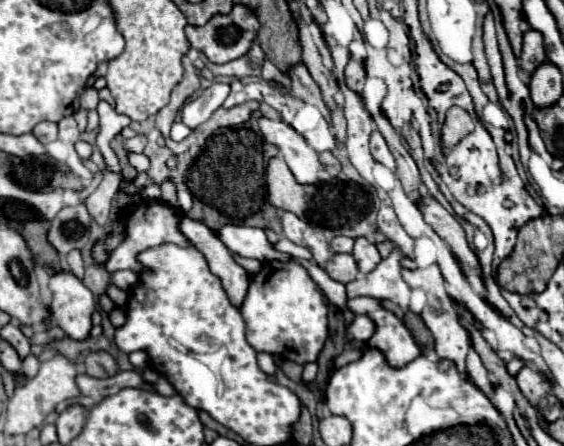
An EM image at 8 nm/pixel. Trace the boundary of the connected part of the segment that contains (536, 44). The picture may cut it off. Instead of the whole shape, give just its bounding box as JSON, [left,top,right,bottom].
[518,31,546,73]

